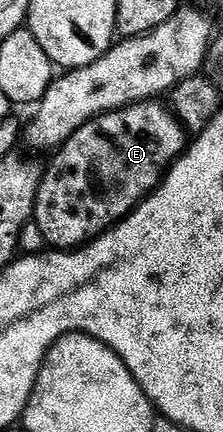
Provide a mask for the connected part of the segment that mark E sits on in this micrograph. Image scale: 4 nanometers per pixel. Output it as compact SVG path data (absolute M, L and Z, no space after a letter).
M138 100L122 108L103 113L91 119L90 122L85 123L81 128L77 128L71 133L71 137L68 138L62 146L58 147L56 154L59 155L52 160L51 167L49 167L48 170L44 169L42 171L39 180L39 190L35 194L35 212L33 215L34 222L41 228L41 232L45 235L46 241L48 243L51 242L50 245L52 247L74 248L80 244L86 244L100 232L114 226L115 223L122 220L126 214L130 214L131 211L162 182L164 174L170 170L176 158L184 153L185 147L189 142L188 131L175 116L170 105L165 104L165 106L162 106L162 104L157 101L159 100Z

